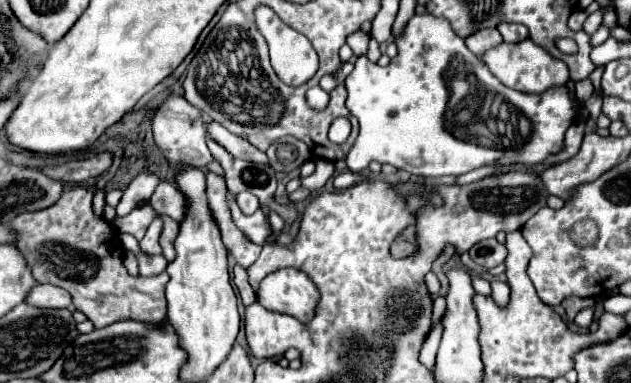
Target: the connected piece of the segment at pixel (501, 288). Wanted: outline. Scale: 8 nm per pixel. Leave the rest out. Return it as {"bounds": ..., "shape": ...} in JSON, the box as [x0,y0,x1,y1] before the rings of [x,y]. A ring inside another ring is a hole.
{"bounds":[491,279,509,305],"shape":[[[495,279],[495,281],[491,281],[491,287],[493,287],[491,297],[493,297],[499,305],[507,305],[507,301],[509,301],[509,285],[507,285],[505,281]]]}

